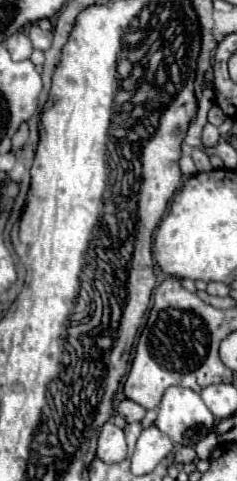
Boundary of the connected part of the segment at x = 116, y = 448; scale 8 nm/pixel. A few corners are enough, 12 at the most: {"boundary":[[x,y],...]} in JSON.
{"boundary":[[106,422],[98,436],[98,454],[106,464],[126,458],[124,432]]}

